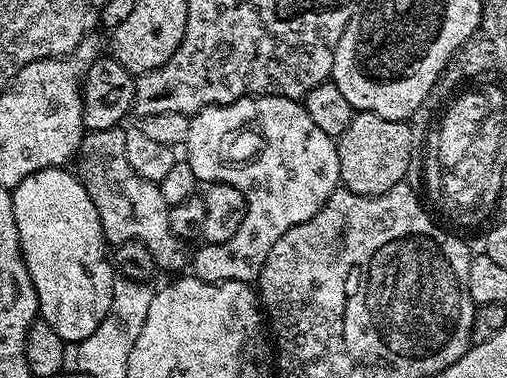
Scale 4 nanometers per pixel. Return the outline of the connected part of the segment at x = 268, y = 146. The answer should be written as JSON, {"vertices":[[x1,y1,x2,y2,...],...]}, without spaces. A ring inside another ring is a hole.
{"vertices":[[243,97,240,101,234,101,228,105,210,105,199,113,194,114,189,123,189,135,185,142,185,150,187,149,185,160,189,163,189,167,193,167,193,175,196,182,210,183,212,181,223,181,226,185,237,187,237,191,241,191,241,195,247,204,245,219,241,219,241,227,237,227,237,235,233,235,233,239,229,239,225,243,217,243,216,245,203,243,200,244,201,247,196,253,194,250,194,276,198,277,200,281,208,281,209,283,217,283,218,281,254,282,259,276,269,251,273,251,273,243,277,243,277,239,281,239,281,235,285,235,285,231,297,227,297,223,305,223,309,219,313,219,313,215,317,215,317,211,321,211,321,207,327,202,329,195,333,195,336,189,340,188,341,182,339,179,339,164,337,163,337,147,335,142,336,138,325,135,325,131,321,131,317,127,317,123,313,123,313,119,309,119,309,115,304,111,302,104,290,97]]}

